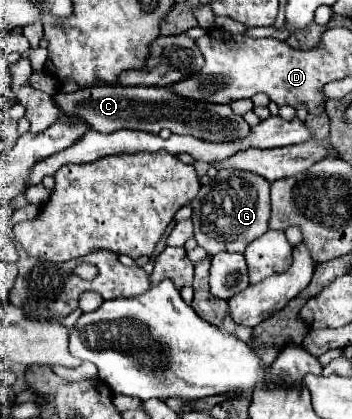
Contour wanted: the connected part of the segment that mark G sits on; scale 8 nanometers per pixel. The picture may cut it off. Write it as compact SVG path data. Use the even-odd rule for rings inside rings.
M219 170L217 178L201 186L193 200L193 226L197 244L211 256L223 250L243 252L257 236L267 230L269 220L269 182L243 170Z

